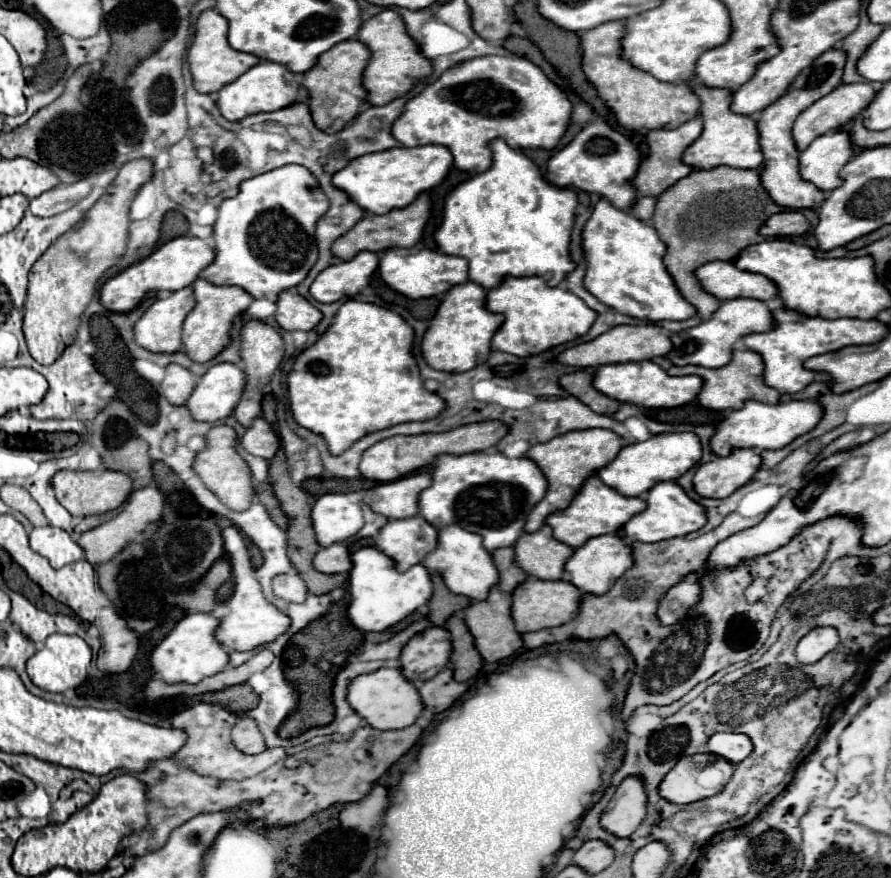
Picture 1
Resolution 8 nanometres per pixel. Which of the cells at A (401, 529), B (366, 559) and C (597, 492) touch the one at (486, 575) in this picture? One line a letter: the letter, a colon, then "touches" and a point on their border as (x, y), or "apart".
A: touches (432, 548)
B: touches (425, 567)
C: apart

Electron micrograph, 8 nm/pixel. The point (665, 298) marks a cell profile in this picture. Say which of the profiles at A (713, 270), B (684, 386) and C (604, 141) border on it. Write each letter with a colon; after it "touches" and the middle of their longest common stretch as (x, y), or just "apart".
A: apart
B: apart
C: touches (613, 204)

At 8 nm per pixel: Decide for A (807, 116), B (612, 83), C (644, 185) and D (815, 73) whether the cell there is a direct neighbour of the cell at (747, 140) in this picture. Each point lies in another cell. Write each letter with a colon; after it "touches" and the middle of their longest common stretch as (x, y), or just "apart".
A: apart
B: touches (695, 96)
C: touches (691, 143)
D: touches (758, 142)

